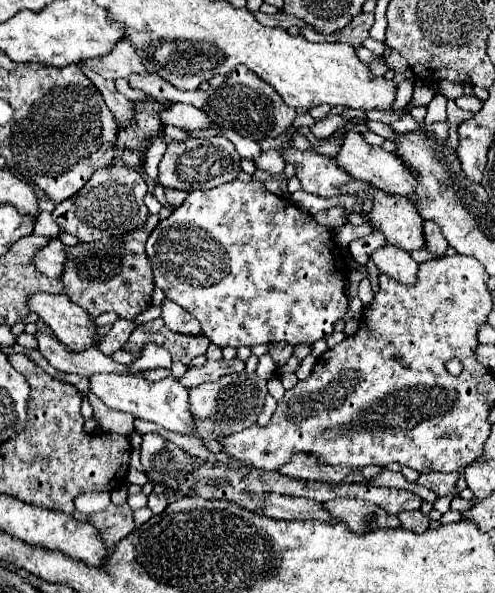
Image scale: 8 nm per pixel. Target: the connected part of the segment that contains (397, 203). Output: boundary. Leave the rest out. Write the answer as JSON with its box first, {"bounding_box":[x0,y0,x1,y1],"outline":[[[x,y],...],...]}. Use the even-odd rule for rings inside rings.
{"bounding_box":[355,188,425,252],"outline":[[[369,188],[367,192],[359,194],[359,198],[371,198],[373,200],[373,210],[371,212],[361,212],[359,208],[355,208],[355,212],[359,212],[361,216],[367,218],[369,224],[373,224],[377,230],[381,230],[381,234],[385,236],[387,244],[393,244],[393,246],[399,246],[407,252],[411,250],[419,250],[419,248],[425,248],[425,238],[423,238],[423,218],[417,214],[413,202],[405,196],[391,196],[391,194],[385,194],[377,188]]]}

